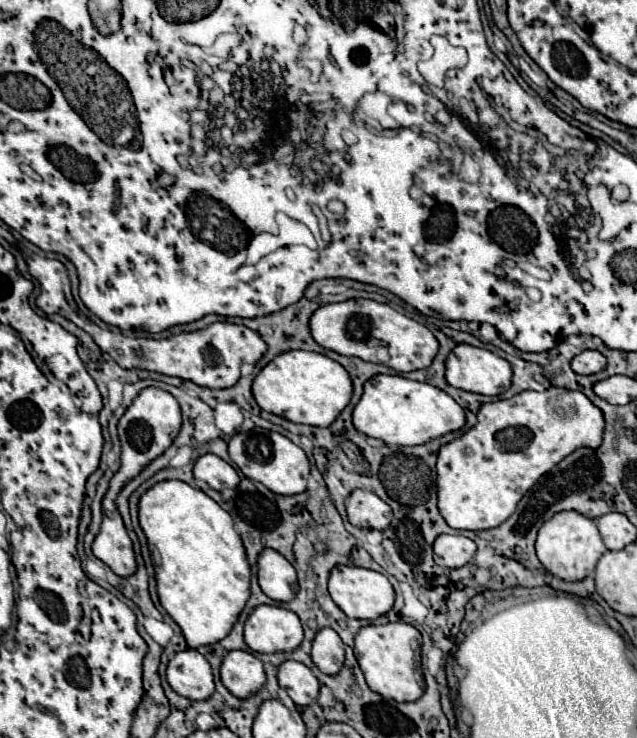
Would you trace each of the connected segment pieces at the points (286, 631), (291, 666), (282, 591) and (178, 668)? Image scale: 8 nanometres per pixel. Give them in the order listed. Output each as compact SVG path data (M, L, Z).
M259 604L245 622L245 642L253 652L289 652L303 640L299 616L281 606Z
M285 660L279 664L277 680L297 706L309 706L319 694L319 682L315 674L301 662Z
M263 548L257 558L257 576L261 590L279 602L287 602L297 594L297 574L289 560L273 548Z
M185 648L169 660L167 682L177 694L189 700L205 700L215 690L211 666L195 648Z

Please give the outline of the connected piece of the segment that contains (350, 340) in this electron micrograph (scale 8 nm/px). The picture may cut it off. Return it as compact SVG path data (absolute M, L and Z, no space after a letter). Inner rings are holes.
M345 300L325 304L311 316L311 334L317 344L345 356L357 356L367 362L381 362L397 372L411 372L429 366L439 350L437 338L419 322L399 314L387 304L375 300Z

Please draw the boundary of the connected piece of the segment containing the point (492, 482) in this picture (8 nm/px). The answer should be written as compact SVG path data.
M551 386L543 392L523 390L509 400L481 404L477 424L463 436L441 446L437 456L437 506L451 528L457 530L485 530L505 522L523 494L561 458L569 456L581 446L597 448L603 438L603 414L589 402L583 392Z

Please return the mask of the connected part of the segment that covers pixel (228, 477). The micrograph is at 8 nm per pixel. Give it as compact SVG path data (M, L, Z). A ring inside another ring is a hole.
M215 454L199 456L193 466L193 476L195 480L207 482L213 490L219 490L219 492L225 488L233 488L239 482L239 476L233 470L233 466Z

